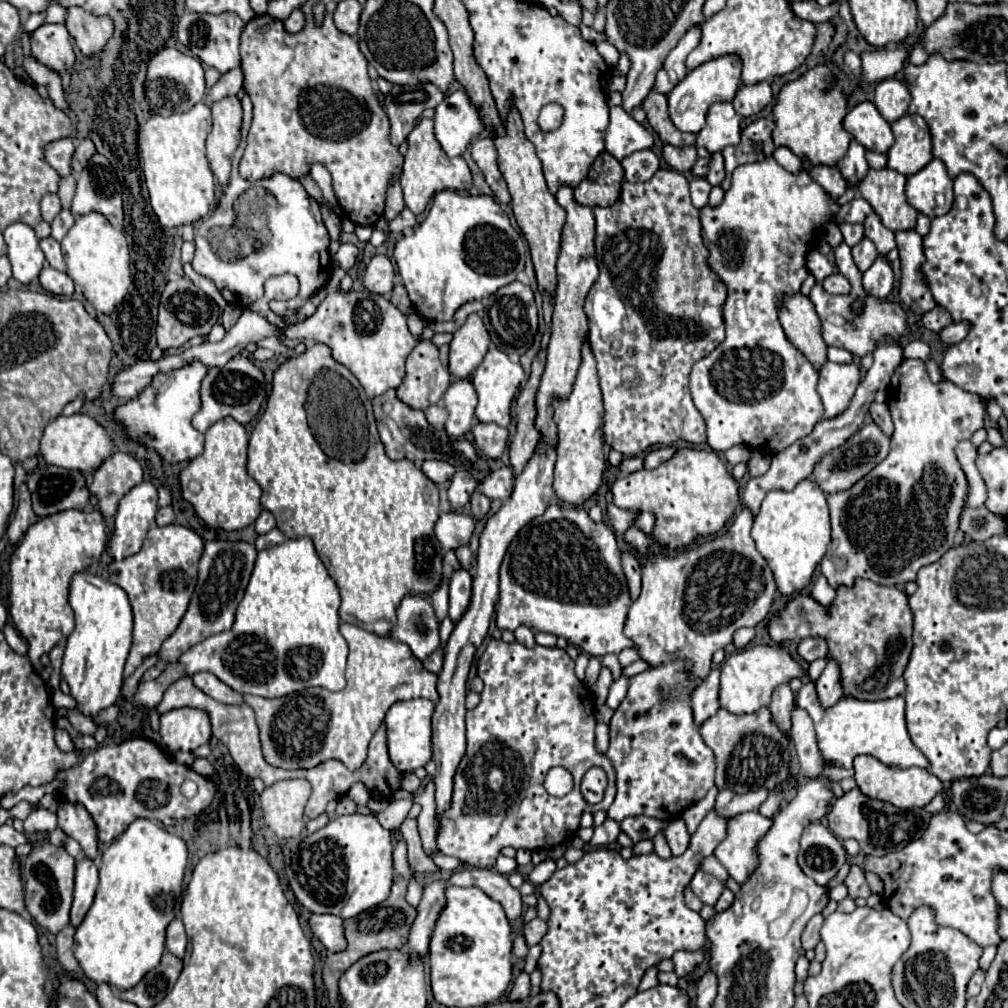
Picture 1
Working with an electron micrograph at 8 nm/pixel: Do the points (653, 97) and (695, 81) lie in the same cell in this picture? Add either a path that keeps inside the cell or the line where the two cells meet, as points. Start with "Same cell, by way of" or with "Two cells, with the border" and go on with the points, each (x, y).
Two cells, with the border (667, 96), (669, 117), (671, 118), (671, 121), (673, 121), (673, 123), (675, 124), (675, 127), (679, 129), (679, 131), (697, 134)

